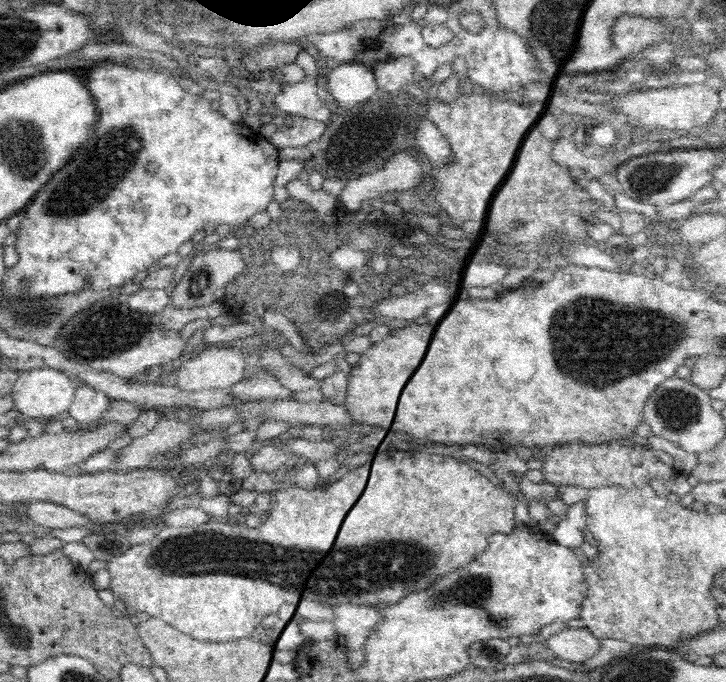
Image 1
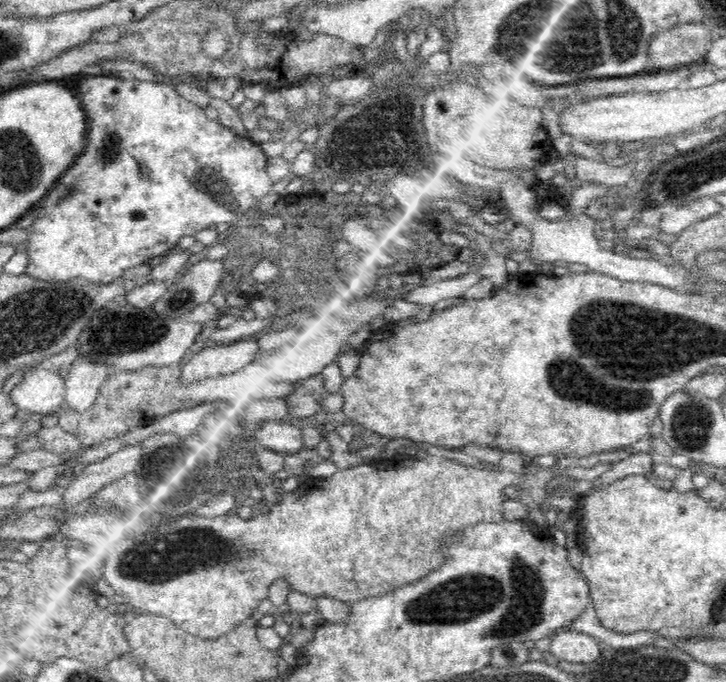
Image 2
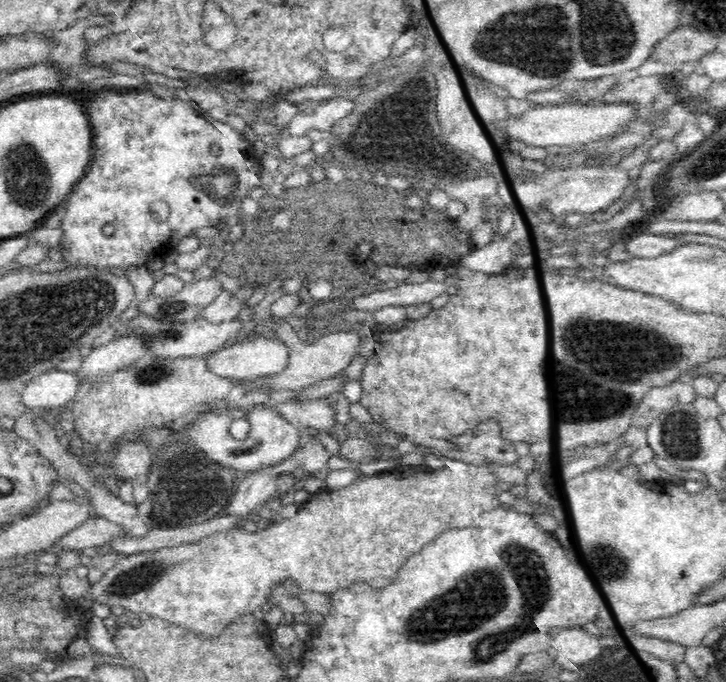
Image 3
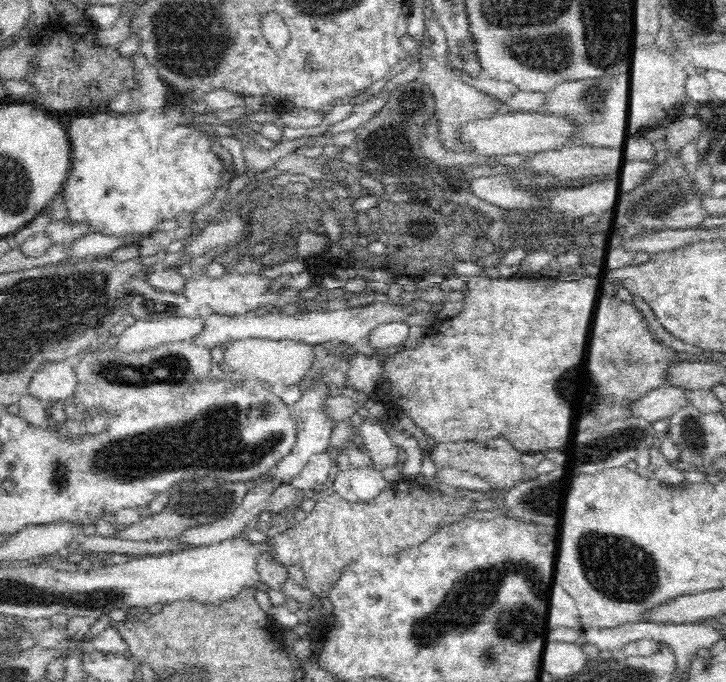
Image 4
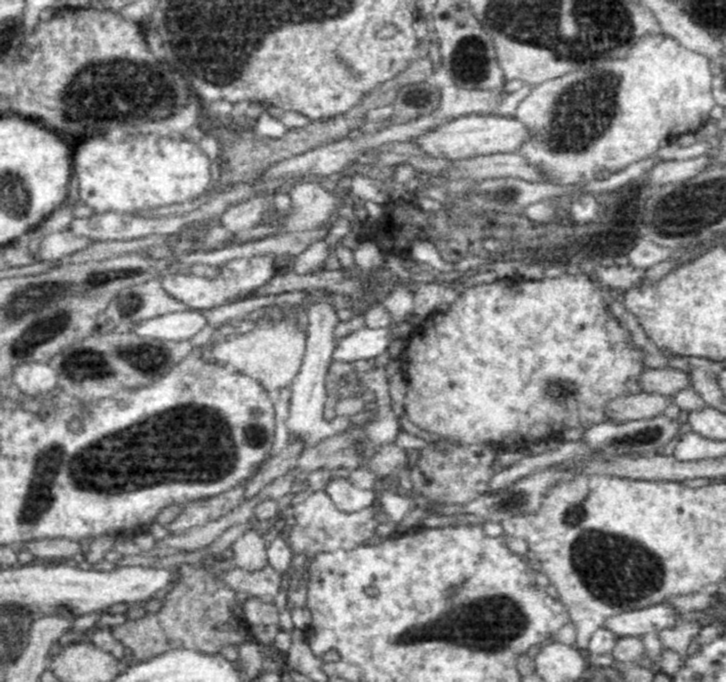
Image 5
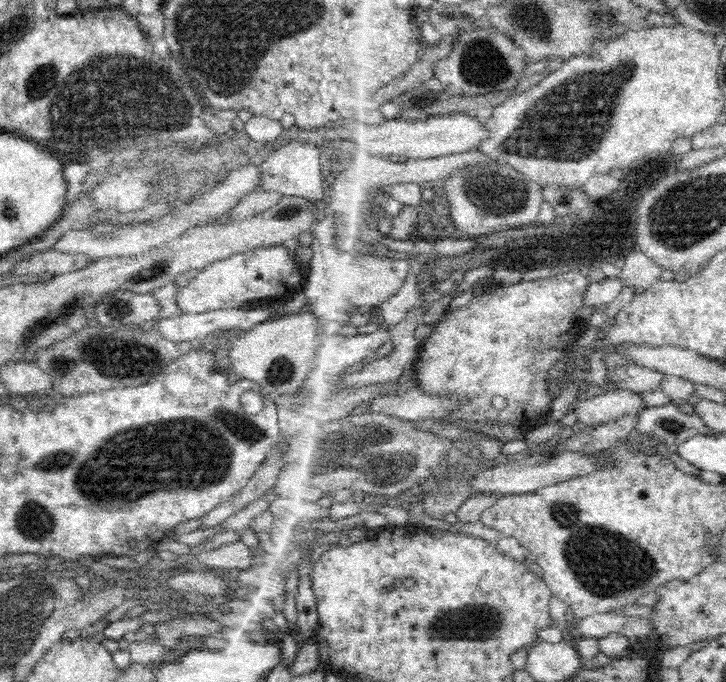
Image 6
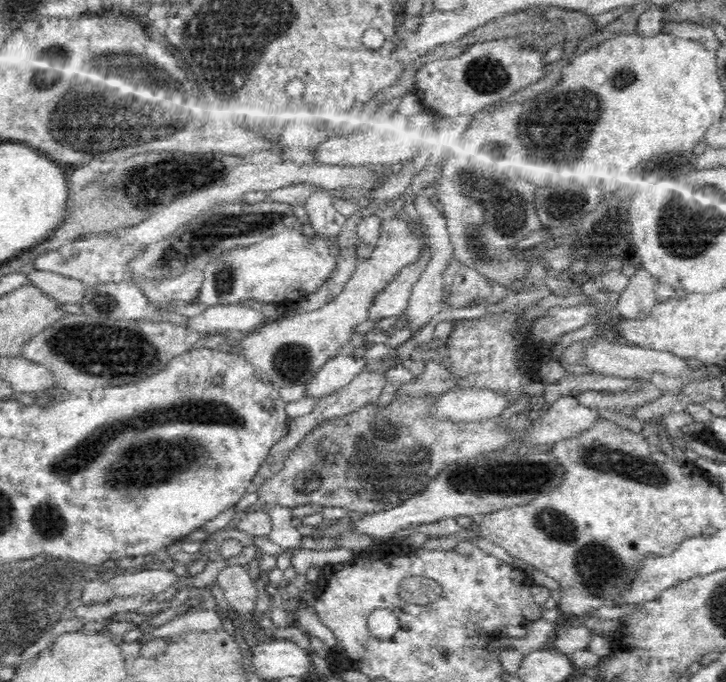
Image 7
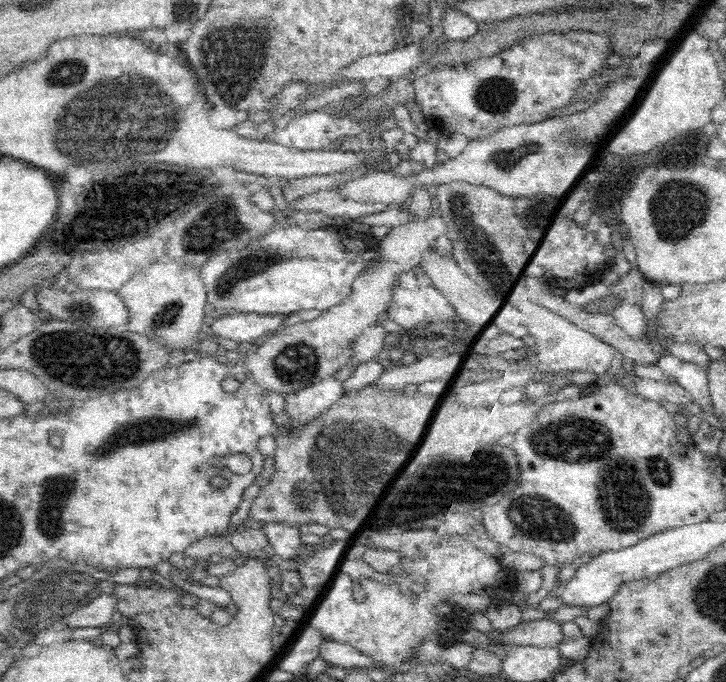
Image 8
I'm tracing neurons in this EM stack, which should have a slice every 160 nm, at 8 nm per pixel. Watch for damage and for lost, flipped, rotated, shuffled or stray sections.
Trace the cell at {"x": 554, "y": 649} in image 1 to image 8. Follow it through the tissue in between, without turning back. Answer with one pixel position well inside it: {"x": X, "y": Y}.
{"x": 525, "y": 665}

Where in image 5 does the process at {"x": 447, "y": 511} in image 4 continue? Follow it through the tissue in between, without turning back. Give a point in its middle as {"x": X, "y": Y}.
{"x": 319, "y": 527}

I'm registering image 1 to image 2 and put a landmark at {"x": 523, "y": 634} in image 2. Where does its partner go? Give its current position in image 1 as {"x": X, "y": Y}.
{"x": 518, "y": 635}

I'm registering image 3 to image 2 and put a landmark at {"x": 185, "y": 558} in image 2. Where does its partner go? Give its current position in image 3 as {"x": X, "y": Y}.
{"x": 191, "y": 565}

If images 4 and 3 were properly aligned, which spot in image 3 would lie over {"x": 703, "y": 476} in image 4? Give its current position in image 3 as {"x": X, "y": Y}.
{"x": 692, "y": 476}

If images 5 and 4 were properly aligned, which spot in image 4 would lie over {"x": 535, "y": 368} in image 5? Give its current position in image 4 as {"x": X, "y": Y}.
{"x": 561, "y": 370}

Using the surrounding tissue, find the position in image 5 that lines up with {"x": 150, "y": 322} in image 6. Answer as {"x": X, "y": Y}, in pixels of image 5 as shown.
{"x": 151, "y": 317}

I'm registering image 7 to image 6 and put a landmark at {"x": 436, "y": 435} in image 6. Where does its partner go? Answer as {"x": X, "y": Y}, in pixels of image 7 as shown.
{"x": 440, "y": 441}

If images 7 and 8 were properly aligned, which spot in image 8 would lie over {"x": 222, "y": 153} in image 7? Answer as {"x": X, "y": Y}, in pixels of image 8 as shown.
{"x": 220, "y": 162}

